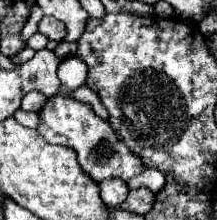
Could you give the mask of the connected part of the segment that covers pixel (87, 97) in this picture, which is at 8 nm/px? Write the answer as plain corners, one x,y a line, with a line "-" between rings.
75,89
75,91
71,91
71,97
73,97
75,101
81,101
81,103
89,103
89,105
93,107
93,111
95,111
99,117
107,119
107,111
105,111
103,103
97,99
97,95
95,95
93,91
89,91
89,89

